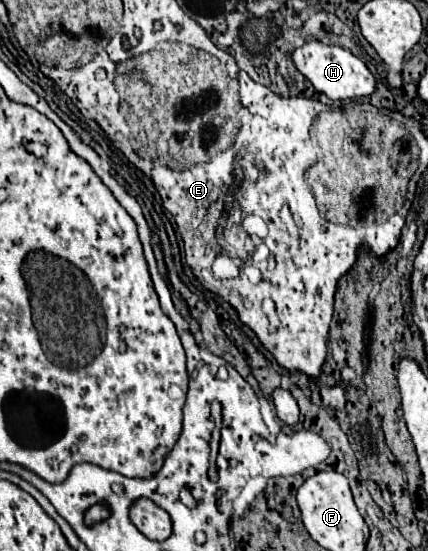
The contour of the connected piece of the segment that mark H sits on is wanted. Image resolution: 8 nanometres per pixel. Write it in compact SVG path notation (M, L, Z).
M309 39L301 47L291 51L291 59L293 59L297 71L303 73L313 83L315 89L319 93L325 93L333 101L365 97L365 95L371 95L377 89L377 79L369 71L369 67L359 57L355 57L351 51L347 51L343 47L323 45L317 39Z

